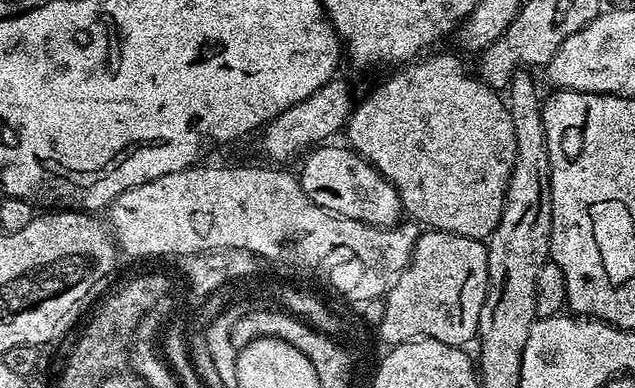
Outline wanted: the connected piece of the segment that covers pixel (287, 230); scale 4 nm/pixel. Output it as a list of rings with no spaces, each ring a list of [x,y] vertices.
[[[197,165],[187,167],[185,171],[178,173],[166,173],[162,177],[158,177],[154,181],[146,181],[137,187],[126,189],[126,193],[122,193],[109,203],[106,208],[106,223],[114,232],[115,238],[118,240],[118,247],[121,252],[124,251],[128,255],[133,255],[136,259],[148,259],[151,255],[182,255],[181,257],[189,257],[199,255],[200,252],[216,251],[223,247],[233,247],[236,249],[246,249],[259,255],[269,264],[285,263],[288,267],[297,267],[300,271],[305,271],[308,275],[313,275],[320,283],[325,283],[332,291],[337,291],[344,299],[349,299],[349,304],[354,305],[358,301],[370,301],[371,299],[384,299],[390,288],[398,281],[400,274],[408,268],[408,262],[412,259],[412,250],[416,244],[416,238],[420,235],[421,228],[412,221],[401,221],[395,227],[372,227],[369,223],[362,221],[354,221],[353,219],[344,219],[340,215],[333,215],[332,212],[322,209],[318,205],[314,205],[314,201],[310,201],[310,197],[306,197],[306,193],[302,189],[299,178],[295,174],[287,175],[284,169],[273,169],[268,167],[204,167],[205,165]]]

